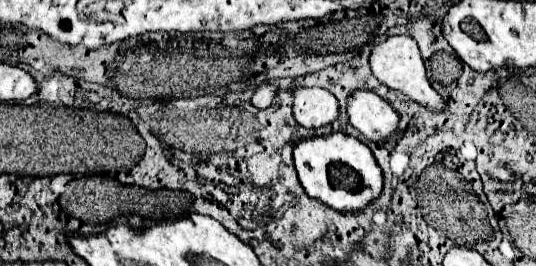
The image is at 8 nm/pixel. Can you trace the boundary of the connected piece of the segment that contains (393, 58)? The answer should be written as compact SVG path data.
M391 36L391 38L387 38L385 42L381 42L373 48L373 52L369 56L369 62L371 62L371 70L373 70L375 78L379 82L383 82L385 86L389 86L391 90L403 92L405 96L409 96L413 102L421 104L427 110L433 110L433 112L445 110L447 102L429 84L427 74L425 74L425 66L423 66L419 48L417 48L417 42L413 38L409 38L409 36Z

